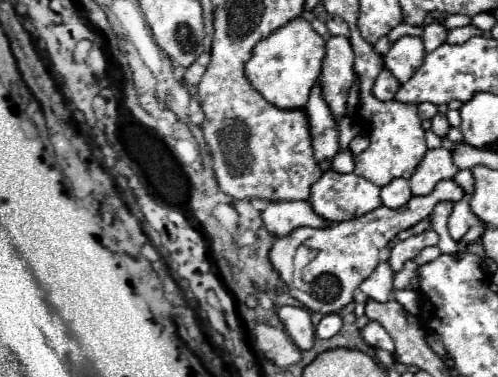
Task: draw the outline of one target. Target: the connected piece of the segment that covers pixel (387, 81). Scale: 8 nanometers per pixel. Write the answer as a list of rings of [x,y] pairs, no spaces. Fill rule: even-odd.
[[[381,69],[381,73],[375,79],[375,85],[373,85],[371,93],[379,101],[391,101],[393,95],[397,93],[397,89],[399,89],[399,81],[387,69]]]

